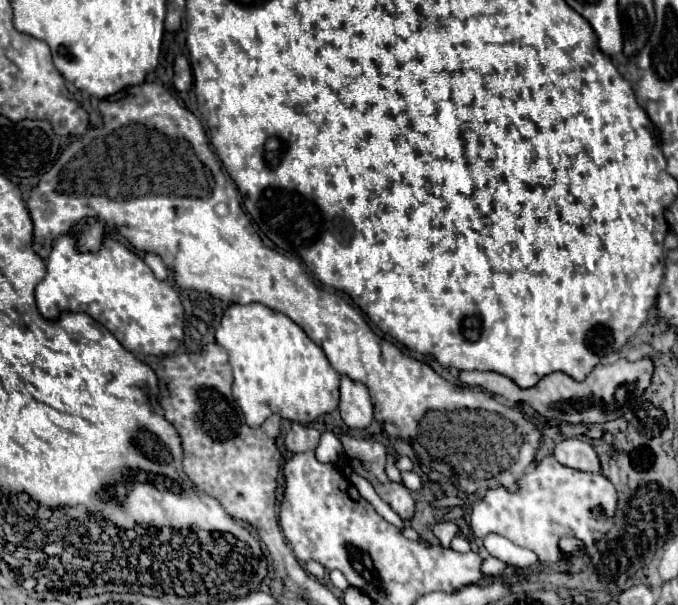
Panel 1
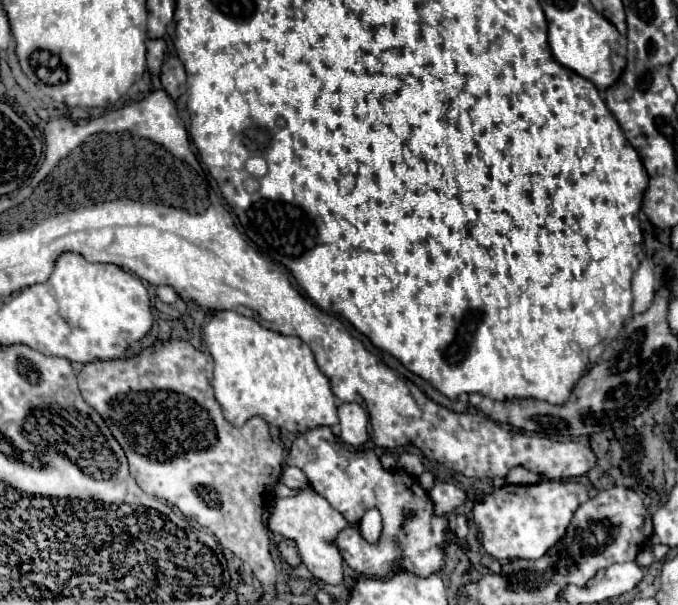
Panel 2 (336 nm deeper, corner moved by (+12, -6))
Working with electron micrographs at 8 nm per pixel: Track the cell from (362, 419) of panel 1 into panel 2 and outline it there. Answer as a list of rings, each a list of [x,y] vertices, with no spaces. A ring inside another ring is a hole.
[[[346,402],[338,406],[340,418],[340,438],[342,442],[358,448],[368,440],[368,416],[364,408],[356,402]]]

